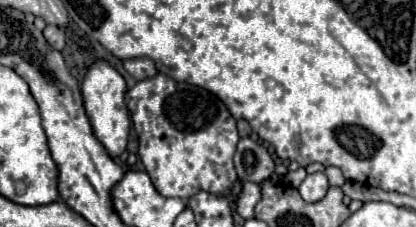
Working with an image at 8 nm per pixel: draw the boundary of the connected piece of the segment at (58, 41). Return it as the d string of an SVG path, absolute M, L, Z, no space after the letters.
M46 25L46 29L42 33L44 33L44 39L48 41L48 45L52 45L52 49L58 49L58 51L64 49L64 45L66 45L64 29L54 27L54 25Z

